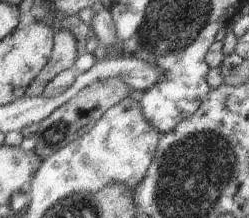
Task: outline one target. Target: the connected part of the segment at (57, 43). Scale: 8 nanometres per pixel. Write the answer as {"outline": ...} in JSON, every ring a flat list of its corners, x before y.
{"outline":[[56,31,51,55,41,73,27,86,24,95,29,97,41,96,47,83,58,73,75,68,77,57,78,47,74,35,69,32]]}

